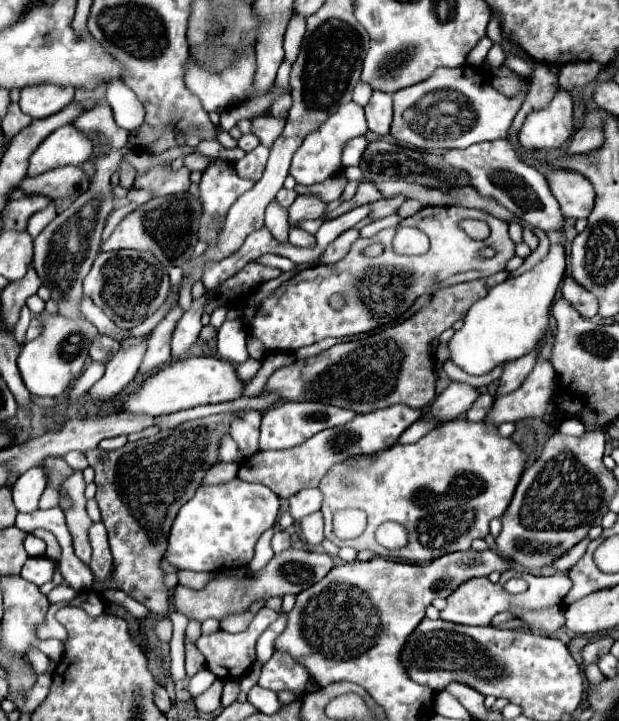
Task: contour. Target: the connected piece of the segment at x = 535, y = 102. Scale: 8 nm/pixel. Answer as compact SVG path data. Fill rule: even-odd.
M537 63L533 70L531 88L511 124L507 140L511 142L513 136L521 129L521 124L526 116L533 110L544 108L553 98L555 92L559 89L558 77L550 72L547 64Z

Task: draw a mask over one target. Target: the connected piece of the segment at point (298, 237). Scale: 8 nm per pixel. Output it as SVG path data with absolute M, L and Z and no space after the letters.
M291 228L291 230L289 230L289 242L291 242L293 246L309 248L309 246L313 246L315 236L309 234L309 232L305 232L305 230L301 230L301 228Z

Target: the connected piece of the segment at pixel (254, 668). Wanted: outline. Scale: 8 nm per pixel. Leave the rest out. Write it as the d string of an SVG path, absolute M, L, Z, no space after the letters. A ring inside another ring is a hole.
M255 660L251 665L249 672L240 680L241 690L238 696L239 702L247 701L247 694L249 690L258 683L261 674L262 664Z

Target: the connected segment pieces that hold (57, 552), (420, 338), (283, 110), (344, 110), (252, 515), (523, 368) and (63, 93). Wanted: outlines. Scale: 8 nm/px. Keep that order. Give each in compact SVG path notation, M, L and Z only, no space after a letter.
M37 529L34 531L34 535L41 538L46 543L45 555L53 561L58 561L61 556L61 548L57 539L51 532L44 529Z
M499 272L489 278L443 288L433 294L433 300L427 308L419 310L409 320L387 328L385 332L367 334L351 342L339 342L313 358L299 360L287 368L279 368L269 378L263 394L279 392L283 400L313 400L323 404L327 402L339 408L355 410L359 414L393 404L425 408L435 398L435 374L429 342L443 330L451 328L457 320L461 320L477 300L485 298L485 294L493 286L507 278L507 272Z
M279 94L279 98L275 100L273 108L275 108L275 116L277 118L285 118L289 108L291 108L291 94Z
M349 102L349 104L341 106L317 130L313 130L313 134L309 134L309 138L305 138L305 142L301 144L301 148L293 156L289 176L293 176L299 186L313 186L313 184L319 184L319 182L323 182L327 178L337 176L343 170L341 156L343 156L345 144L351 138L365 136L365 134L367 134L367 122L365 122L363 108L359 104L355 104L355 102Z
M239 478L219 484L201 486L195 496L179 510L163 560L177 570L215 572L221 568L239 568L251 562L259 536L277 520L279 498L263 484L249 484Z
M537 350L525 354L525 358L517 358L517 362L509 362L505 366L503 376L499 380L499 388L497 388L497 398L511 394L525 382L527 374L531 374L531 370L535 366L535 358L537 358Z
M37 84L31 88L21 90L19 106L23 114L29 114L31 118L47 118L67 104L71 104L75 98L73 86L55 86L55 84Z

